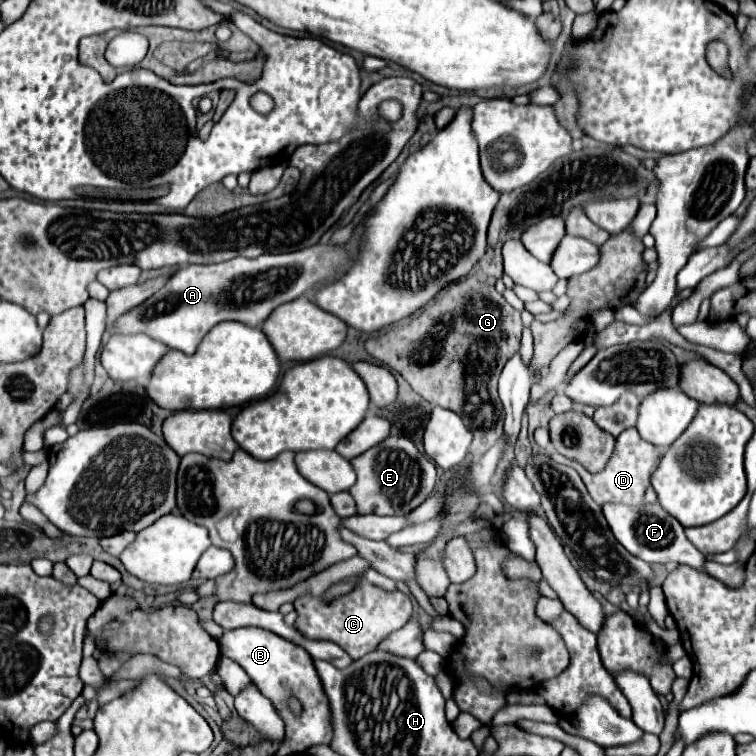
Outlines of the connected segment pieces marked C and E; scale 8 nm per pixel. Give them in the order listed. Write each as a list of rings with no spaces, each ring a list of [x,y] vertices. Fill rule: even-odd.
[[[360,579],[354,589],[346,595],[334,597],[330,603],[324,601],[322,595],[304,593],[294,601],[294,609],[298,619],[294,623],[296,629],[308,639],[324,639],[340,645],[352,659],[360,659],[362,655],[376,649],[376,643],[390,635],[392,631],[404,627],[412,617],[412,603],[410,597],[402,591],[386,591],[378,585]]]
[[[386,437],[350,461],[358,479],[350,487],[358,513],[374,515],[406,515],[424,503],[436,485],[436,465],[406,437]]]

